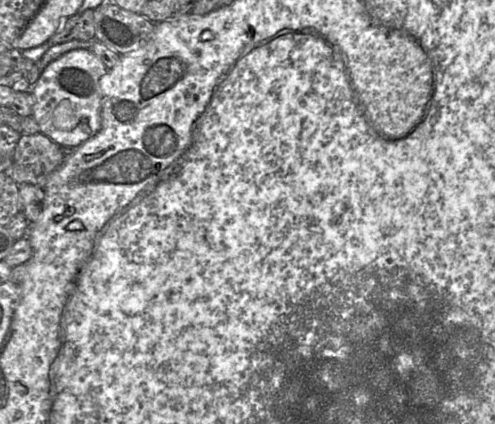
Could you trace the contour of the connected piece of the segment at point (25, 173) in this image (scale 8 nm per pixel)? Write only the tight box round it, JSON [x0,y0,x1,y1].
[10,132,66,189]

